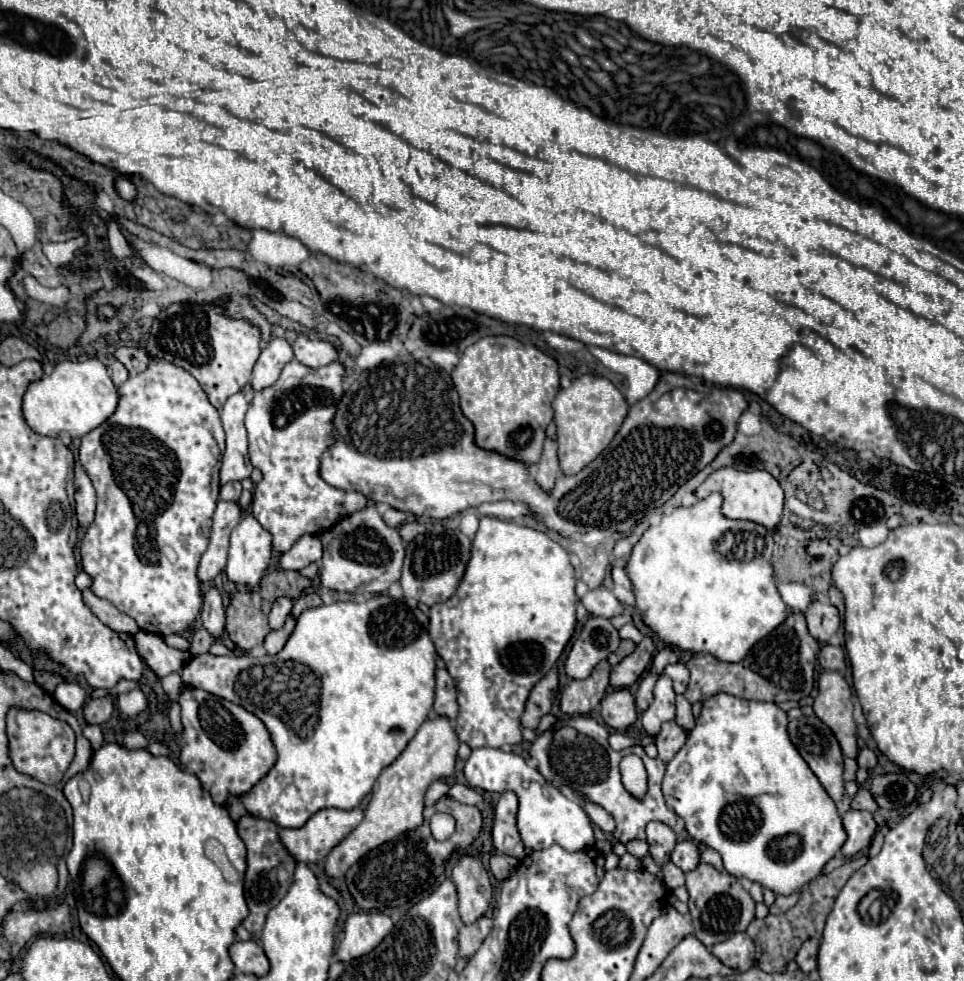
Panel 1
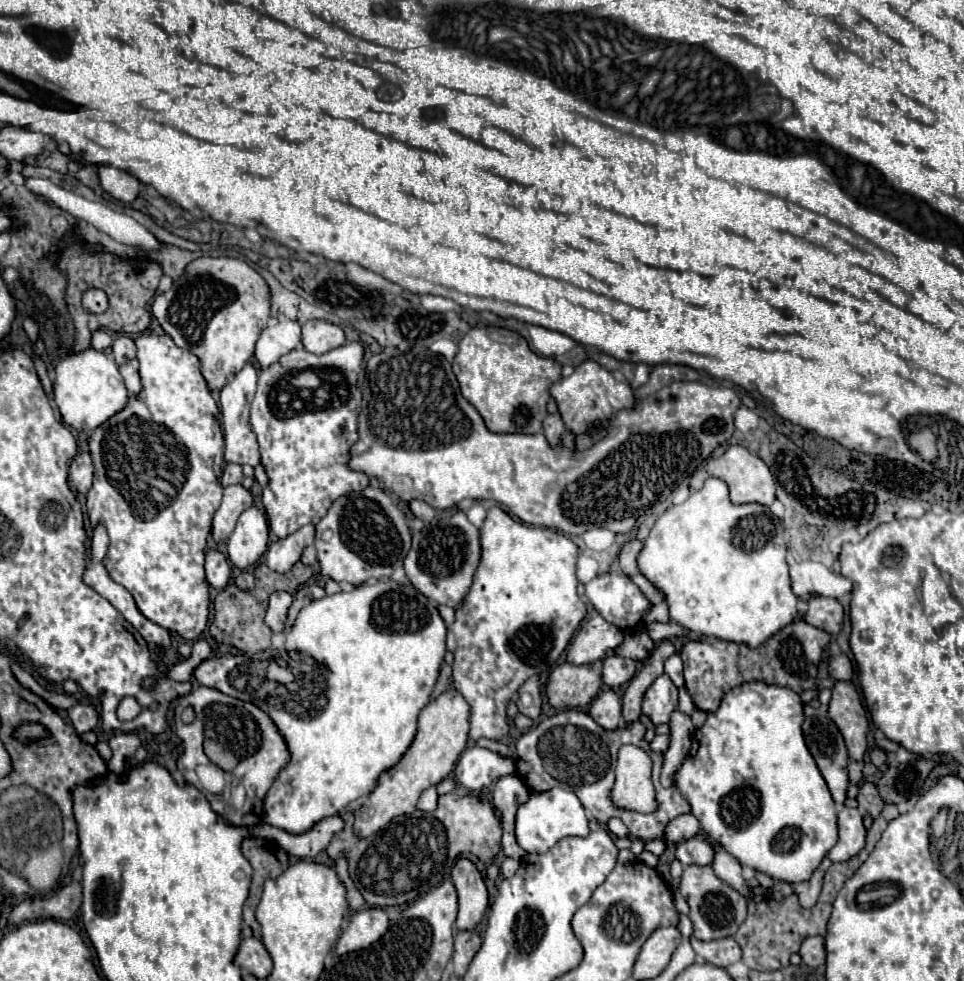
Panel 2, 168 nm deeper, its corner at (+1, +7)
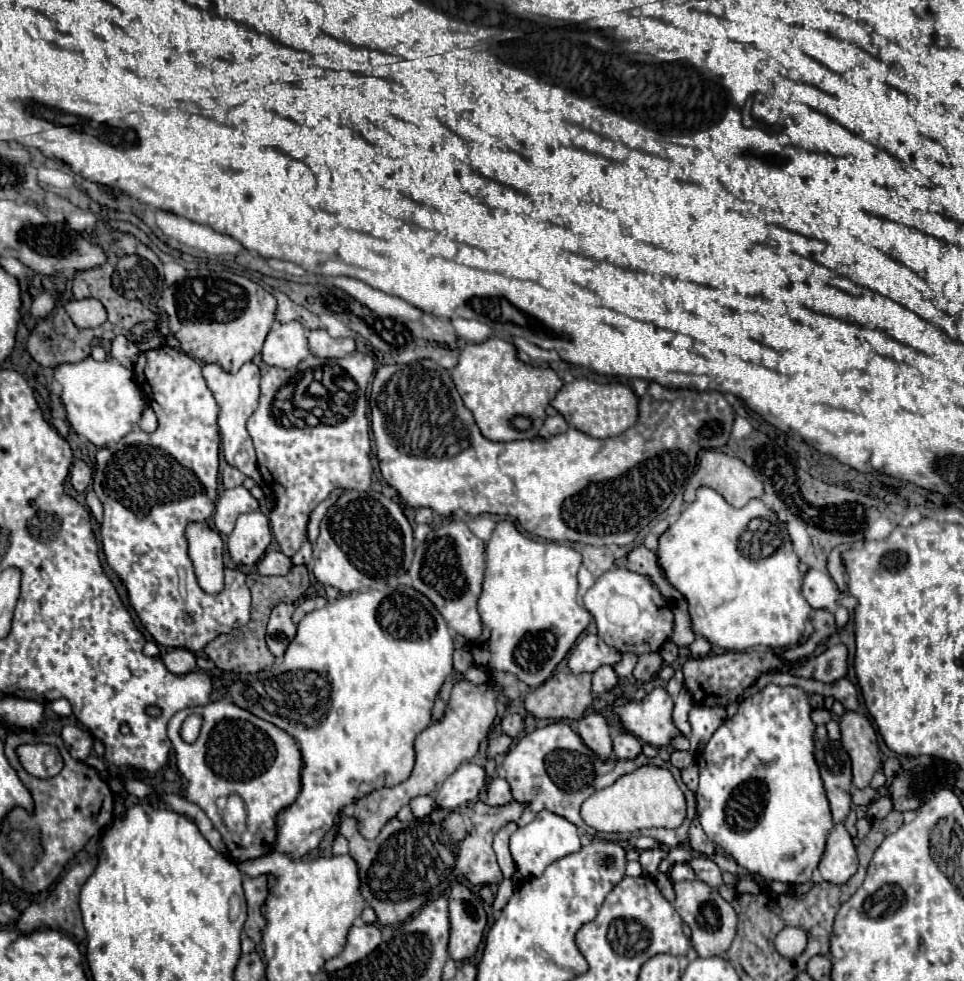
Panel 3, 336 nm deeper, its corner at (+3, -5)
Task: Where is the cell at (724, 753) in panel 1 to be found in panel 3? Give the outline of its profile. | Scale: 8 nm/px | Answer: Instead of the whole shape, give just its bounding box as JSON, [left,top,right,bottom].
[697,685,833,885]

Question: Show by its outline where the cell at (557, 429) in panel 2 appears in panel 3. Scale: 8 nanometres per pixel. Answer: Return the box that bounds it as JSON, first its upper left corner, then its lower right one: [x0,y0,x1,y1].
[539,415,569,439]

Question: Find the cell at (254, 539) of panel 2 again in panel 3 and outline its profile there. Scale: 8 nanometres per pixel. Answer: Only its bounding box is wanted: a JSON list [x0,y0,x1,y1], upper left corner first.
[227,511,271,567]

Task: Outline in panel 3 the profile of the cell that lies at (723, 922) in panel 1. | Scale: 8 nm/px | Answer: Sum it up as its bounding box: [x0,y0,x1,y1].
[673,879,737,957]

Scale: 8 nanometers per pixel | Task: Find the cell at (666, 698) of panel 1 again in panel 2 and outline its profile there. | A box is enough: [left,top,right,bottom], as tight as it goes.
[643,673,677,723]

